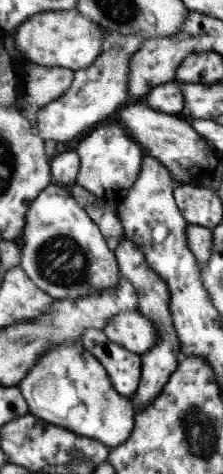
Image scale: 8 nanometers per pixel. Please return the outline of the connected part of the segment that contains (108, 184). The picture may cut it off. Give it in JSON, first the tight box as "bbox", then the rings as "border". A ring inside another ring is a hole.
{"bbox":[74,121,142,201],"border":[[[113,121],[99,122],[102,126],[93,126],[96,130],[86,131],[86,138],[80,138],[74,152],[79,156],[79,169],[76,175],[76,186],[106,201],[119,201],[136,180],[141,169],[142,148],[129,136],[119,123]]]}

